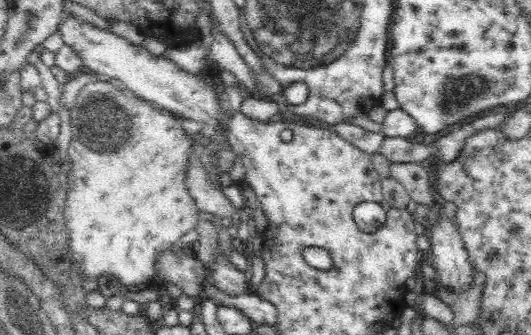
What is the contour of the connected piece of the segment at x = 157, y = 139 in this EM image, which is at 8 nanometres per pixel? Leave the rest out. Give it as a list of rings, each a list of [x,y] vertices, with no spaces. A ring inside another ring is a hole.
[[[98,78],[93,82],[86,84],[77,95],[76,105],[70,109],[72,139],[68,148],[69,159],[71,159],[71,170],[66,173],[68,184],[67,198],[65,200],[65,224],[67,230],[69,257],[73,266],[79,269],[81,278],[83,274],[89,278],[96,279],[103,273],[115,275],[122,286],[129,284],[143,284],[149,282],[151,278],[157,277],[157,258],[164,250],[175,247],[181,238],[190,230],[196,228],[198,223],[199,210],[195,204],[195,199],[189,195],[187,185],[185,185],[185,172],[187,172],[187,160],[191,146],[195,145],[195,135],[186,133],[183,128],[182,119],[156,110],[153,105],[141,103],[139,98],[126,96],[125,93],[110,85],[106,79]]]

